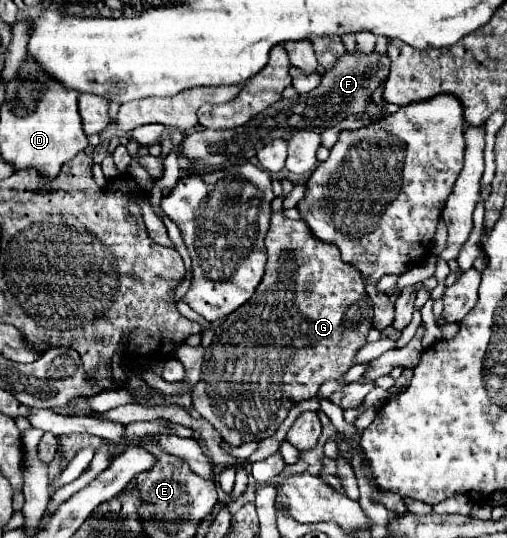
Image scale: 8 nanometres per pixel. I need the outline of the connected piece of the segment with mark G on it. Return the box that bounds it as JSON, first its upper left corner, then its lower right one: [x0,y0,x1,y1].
[192,209,372,447]

